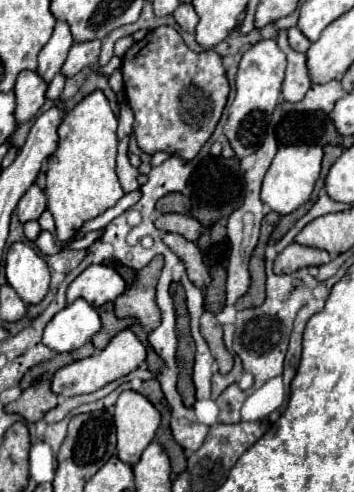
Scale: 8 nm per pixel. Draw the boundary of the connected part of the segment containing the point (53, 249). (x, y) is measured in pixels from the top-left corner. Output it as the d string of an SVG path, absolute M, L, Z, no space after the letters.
M40 231L40 235L36 237L36 241L34 241L36 245L38 245L38 249L42 251L42 253L46 253L46 255L52 255L52 253L58 253L62 247L60 247L60 243L54 239L54 235L52 233L48 233L48 231Z

